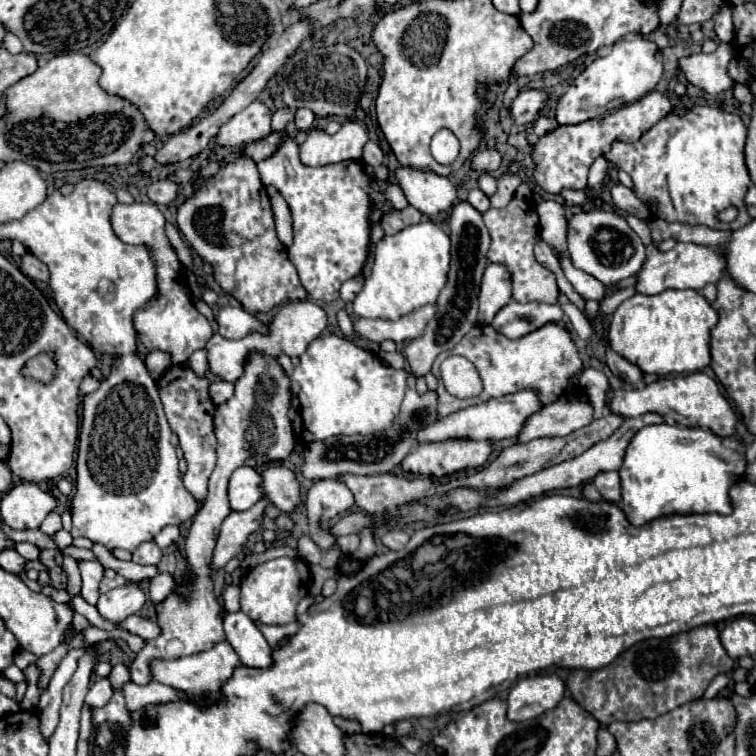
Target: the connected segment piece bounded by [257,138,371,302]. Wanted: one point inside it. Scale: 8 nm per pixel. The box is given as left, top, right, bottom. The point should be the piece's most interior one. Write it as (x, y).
(330, 208)

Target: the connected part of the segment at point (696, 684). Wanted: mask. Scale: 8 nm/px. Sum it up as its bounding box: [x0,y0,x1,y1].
[567,626,735,726]

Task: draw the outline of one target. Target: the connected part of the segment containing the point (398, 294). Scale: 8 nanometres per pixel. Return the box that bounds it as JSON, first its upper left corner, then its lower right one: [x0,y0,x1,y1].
[353,220,449,320]

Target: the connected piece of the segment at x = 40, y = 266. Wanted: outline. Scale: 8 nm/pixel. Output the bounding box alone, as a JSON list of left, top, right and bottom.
[21,252,49,282]

